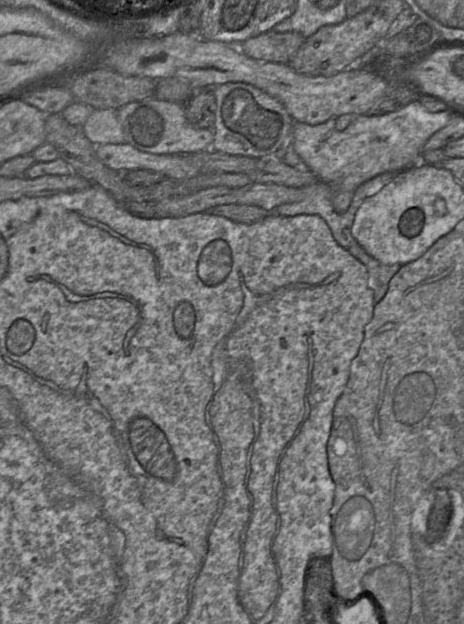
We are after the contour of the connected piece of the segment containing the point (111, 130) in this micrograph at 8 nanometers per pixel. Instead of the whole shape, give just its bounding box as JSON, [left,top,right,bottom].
[81,109,126,146]

